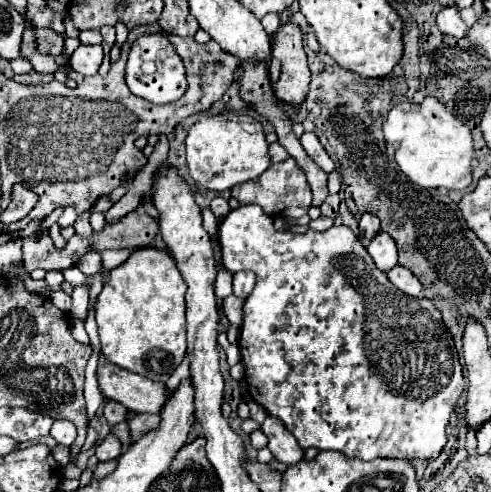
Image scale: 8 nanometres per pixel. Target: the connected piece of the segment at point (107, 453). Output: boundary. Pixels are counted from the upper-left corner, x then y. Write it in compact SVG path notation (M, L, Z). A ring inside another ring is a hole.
M108 434L106 440L102 440L98 446L96 446L96 456L100 462L108 462L108 460L114 460L122 454L122 444L120 440L114 436L114 434Z

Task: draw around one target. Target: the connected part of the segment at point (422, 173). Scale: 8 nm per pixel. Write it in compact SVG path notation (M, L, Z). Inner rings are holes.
M428 96L422 104L398 104L384 122L384 138L396 150L396 162L400 170L422 188L448 188L466 190L472 182L472 156L474 140L470 128L452 116L444 104Z

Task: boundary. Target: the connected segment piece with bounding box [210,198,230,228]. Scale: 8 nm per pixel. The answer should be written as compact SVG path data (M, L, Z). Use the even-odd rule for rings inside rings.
M214 198L210 210L212 210L214 216L216 216L216 228L218 228L218 226L222 224L222 220L226 218L226 214L230 212L230 206L228 206L228 202L226 202L224 198Z

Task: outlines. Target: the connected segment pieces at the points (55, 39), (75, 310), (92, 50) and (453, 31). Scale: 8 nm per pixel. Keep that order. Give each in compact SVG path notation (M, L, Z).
M32 28L36 32L36 36L40 36L40 52L52 52L52 56L58 56L62 52L64 46L64 38L52 30L44 30L44 28Z
M78 284L74 288L74 294L72 294L72 314L78 316L80 320L86 318L88 300L90 300L90 288L88 288L88 284Z
M80 44L74 54L70 56L70 66L72 70L84 74L84 76L90 76L90 74L96 74L100 64L102 64L102 46L86 46L86 44Z
M450 6L450 8L444 8L438 18L436 18L436 24L438 28L444 32L444 34L450 34L454 38L464 38L466 32L468 32L468 26L464 24L464 20L460 18L460 12L456 6Z

